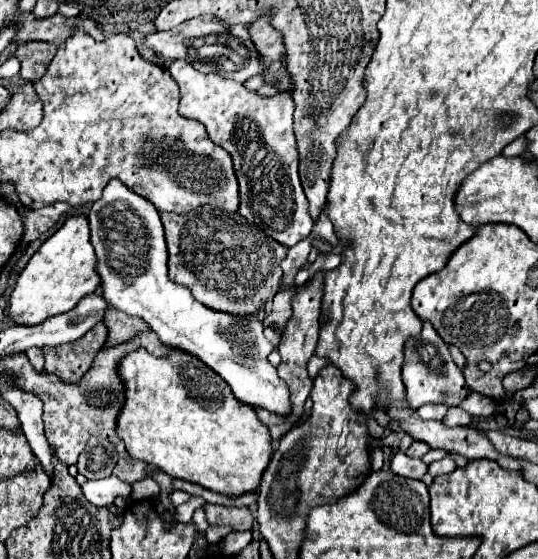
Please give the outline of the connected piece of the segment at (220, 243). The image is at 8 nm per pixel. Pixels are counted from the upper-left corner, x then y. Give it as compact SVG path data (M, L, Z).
M199 206L189 214L161 214L169 250L169 278L181 286L187 286L195 300L217 310L227 312L239 318L257 316L259 308L277 294L281 268L279 262L287 256L287 246L269 238L259 226L237 214L225 214L221 210L213 210L211 206Z

